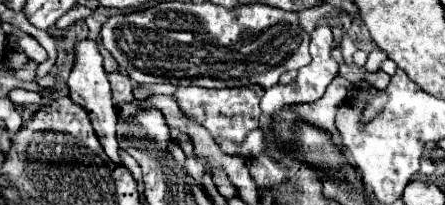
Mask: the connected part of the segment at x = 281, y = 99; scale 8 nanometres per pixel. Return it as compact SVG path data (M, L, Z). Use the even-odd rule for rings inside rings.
M320 25L316 27L316 31L312 33L312 41L310 41L310 53L312 53L312 61L310 65L302 67L298 71L296 81L294 83L288 83L288 85L282 85L282 83L276 83L272 85L270 89L264 91L264 97L260 101L260 107L264 113L272 115L274 111L278 109L284 109L288 105L300 105L300 103L314 103L318 101L326 87L332 83L332 79L336 77L336 61L332 59L331 55L331 45L334 40L332 31L328 25Z

